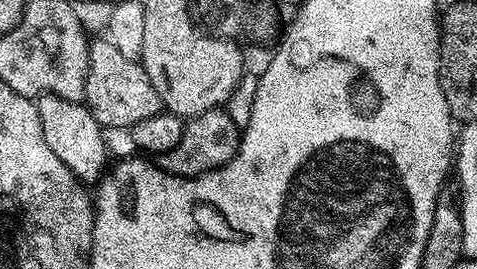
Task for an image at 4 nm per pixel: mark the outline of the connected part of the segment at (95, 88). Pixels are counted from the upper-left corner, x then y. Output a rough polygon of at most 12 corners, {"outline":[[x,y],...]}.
{"outline":[[107,38],[88,46],[83,98],[105,130],[164,108],[139,60]]}

